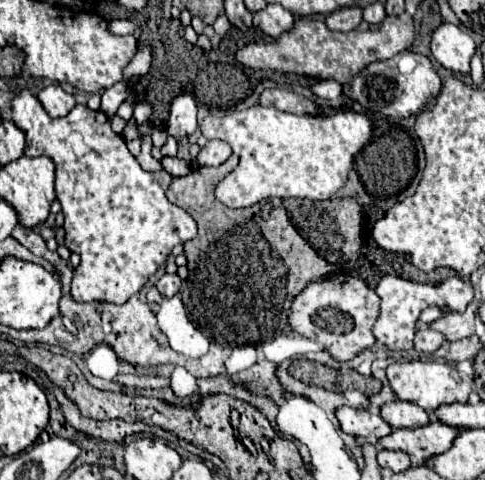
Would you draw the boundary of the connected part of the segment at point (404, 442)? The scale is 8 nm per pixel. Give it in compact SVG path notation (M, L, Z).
M429 422L423 428L393 430L389 436L377 442L387 450L401 450L409 454L413 462L425 462L429 456L449 450L457 434L457 428L445 426L441 422Z

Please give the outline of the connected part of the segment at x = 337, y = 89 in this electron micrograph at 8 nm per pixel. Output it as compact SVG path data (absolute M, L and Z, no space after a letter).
M334 80L317 81L310 89L319 98L328 100L337 99L342 95L342 86Z

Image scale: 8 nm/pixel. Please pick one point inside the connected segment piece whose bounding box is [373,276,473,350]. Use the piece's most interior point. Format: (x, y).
(402, 300)

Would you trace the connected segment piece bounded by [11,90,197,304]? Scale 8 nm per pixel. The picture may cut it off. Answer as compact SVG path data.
M29 90L15 96L11 110L11 120L27 136L25 156L47 156L55 164L55 194L65 216L65 246L81 256L71 280L73 300L125 304L149 282L151 276L157 274L173 246L185 244L197 236L197 222L183 208L167 200L157 178L139 166L137 158L127 150L123 136L111 130L109 116L105 112L95 112L85 104L77 104L71 118L53 120Z

